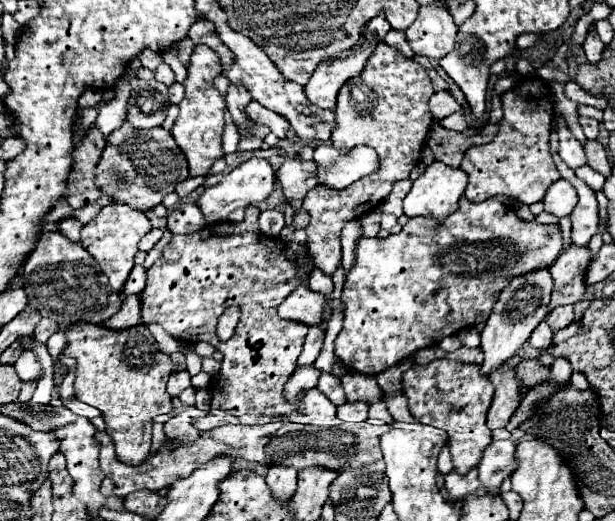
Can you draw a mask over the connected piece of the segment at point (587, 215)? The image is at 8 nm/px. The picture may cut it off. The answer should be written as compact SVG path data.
M555 155L553 159L555 159L555 165L557 165L561 177L567 179L577 189L579 203L571 213L571 221L573 221L571 239L575 245L585 247L589 243L589 239L599 231L599 207L597 207L595 191L585 187L585 183L581 183L581 179L577 179L575 173L565 167L565 163L559 159L559 155Z

